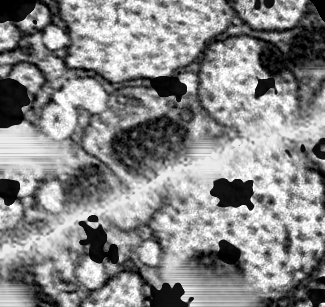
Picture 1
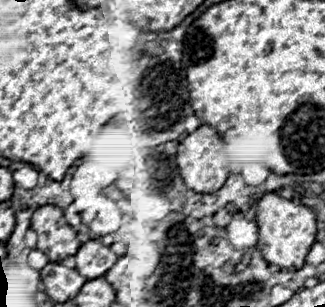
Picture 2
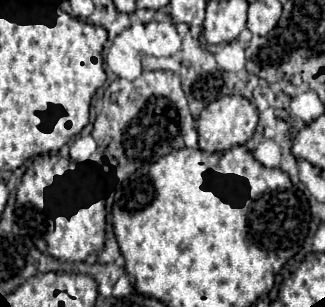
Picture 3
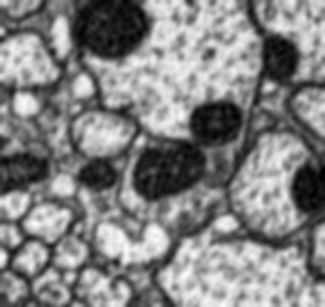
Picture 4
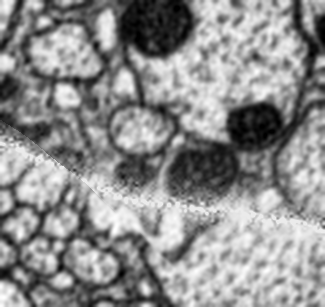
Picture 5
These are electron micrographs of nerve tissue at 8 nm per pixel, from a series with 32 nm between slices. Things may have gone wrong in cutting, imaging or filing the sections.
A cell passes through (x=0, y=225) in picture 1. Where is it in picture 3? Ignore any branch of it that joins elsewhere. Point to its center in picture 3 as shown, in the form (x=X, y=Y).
(x=263, y=13)

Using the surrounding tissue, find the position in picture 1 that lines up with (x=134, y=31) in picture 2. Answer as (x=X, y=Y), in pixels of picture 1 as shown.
(x=194, y=89)

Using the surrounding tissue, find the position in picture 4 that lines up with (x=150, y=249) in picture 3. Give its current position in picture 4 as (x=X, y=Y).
(x=232, y=69)

